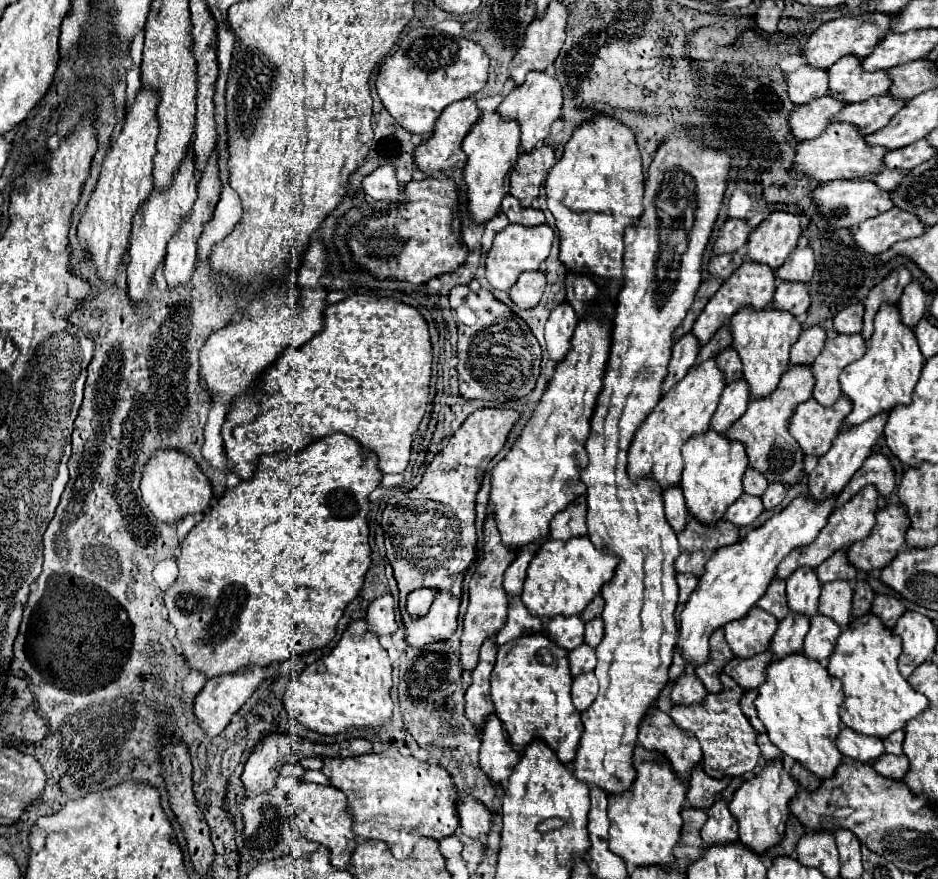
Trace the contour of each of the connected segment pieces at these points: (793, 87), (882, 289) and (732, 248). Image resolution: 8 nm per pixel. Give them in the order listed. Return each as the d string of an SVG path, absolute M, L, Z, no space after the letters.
M801 66L795 72L785 74L785 82L787 82L789 100L797 106L827 94L827 70Z
M901 266L897 270L893 270L881 284L877 284L867 300L865 300L865 328L861 332L861 336L865 338L865 342L869 342L871 334L873 334L873 318L879 310L881 304L897 304L901 298L901 290L911 282L911 272Z
M727 220L721 230L719 236L713 244L713 254L729 254L729 252L737 252L739 248L743 248L747 244L749 238L749 226L745 224L745 220Z

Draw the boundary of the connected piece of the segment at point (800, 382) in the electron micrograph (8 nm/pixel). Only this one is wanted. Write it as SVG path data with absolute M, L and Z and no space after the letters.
M791 366L777 386L777 390L765 398L751 400L747 412L727 430L729 440L737 440L745 446L749 456L749 466L759 470L767 482L781 482L783 486L793 486L803 478L803 450L797 440L789 434L789 420L797 404L811 398L815 378L809 366Z

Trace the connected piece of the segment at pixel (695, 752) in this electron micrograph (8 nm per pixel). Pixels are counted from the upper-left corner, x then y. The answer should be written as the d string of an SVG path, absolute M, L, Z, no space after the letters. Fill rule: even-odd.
M651 708L645 716L639 728L639 744L649 752L663 754L679 778L687 778L689 770L703 760L697 738L693 738L691 732L677 728L669 714L659 708Z

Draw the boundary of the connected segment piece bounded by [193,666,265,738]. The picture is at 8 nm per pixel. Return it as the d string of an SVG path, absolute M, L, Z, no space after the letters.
M245 666L245 668L239 668L235 674L223 674L223 676L215 676L215 678L207 680L205 688L197 694L195 706L193 706L193 714L195 714L195 718L197 718L197 722L203 728L207 738L219 736L225 730L225 726L229 724L231 716L257 690L257 686L263 680L263 674L265 674L265 668L261 668L261 666Z

